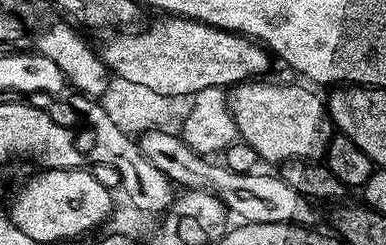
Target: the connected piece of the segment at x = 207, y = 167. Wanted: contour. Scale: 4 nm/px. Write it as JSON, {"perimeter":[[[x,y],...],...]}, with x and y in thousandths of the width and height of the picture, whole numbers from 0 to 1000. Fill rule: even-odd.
{"perimeter":[[[383,522],[355,559],[358,608],[440,731],[443,751],[464,771],[528,776],[570,824],[580,824],[588,869],[598,886],[619,882],[619,902],[640,914],[681,914],[715,906],[718,914],[780,914],[813,922],[824,898],[816,837],[793,800],[780,800],[746,743],[731,735],[728,714],[687,718],[679,694],[611,710],[611,694],[591,694],[583,669],[557,661],[552,649],[523,637],[497,612],[472,571],[469,551],[430,547],[422,531]],[[557,661],[557,669],[552,669]]]}

